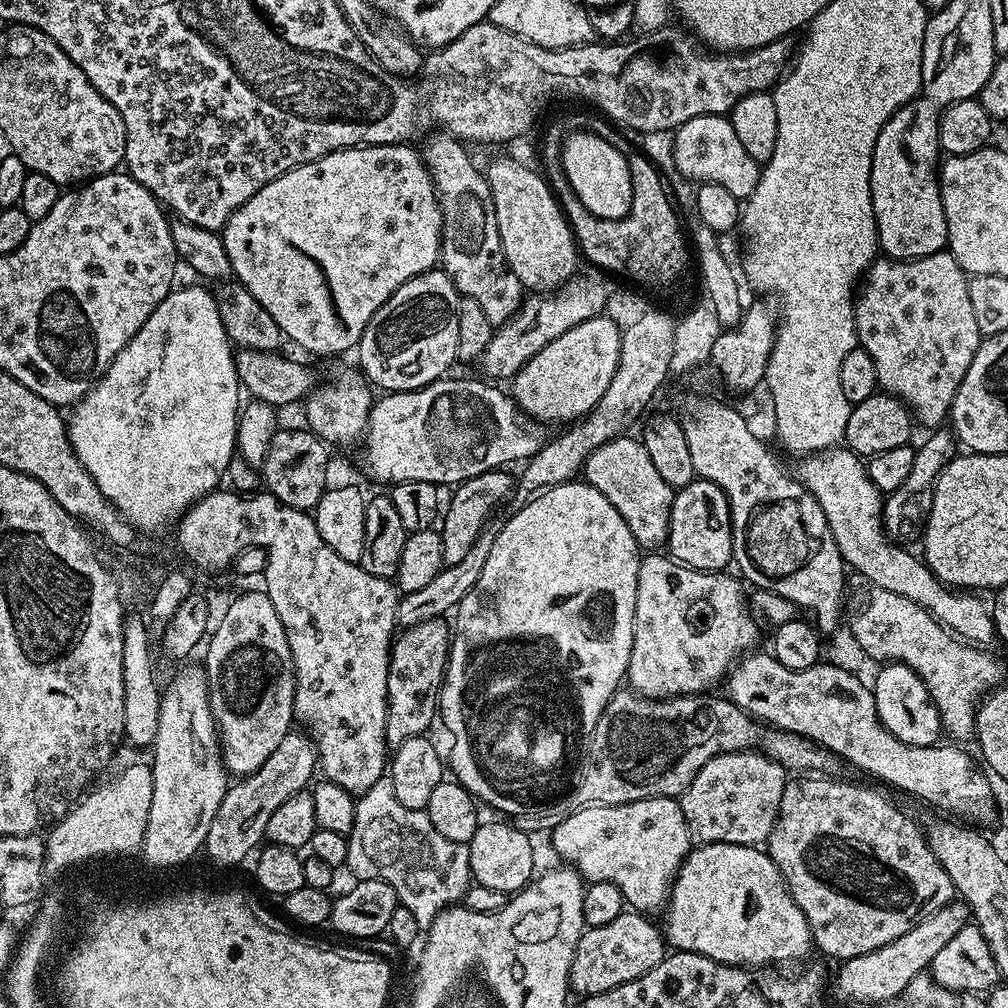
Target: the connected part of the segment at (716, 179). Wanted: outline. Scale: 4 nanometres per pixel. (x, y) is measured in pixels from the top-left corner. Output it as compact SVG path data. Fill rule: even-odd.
M728 116L690 118L690 122L675 129L672 138L672 160L682 175L700 184L726 186L738 201L743 201L752 193L754 186L758 186L762 166L750 158L746 146L742 146L738 134L734 134L734 126Z

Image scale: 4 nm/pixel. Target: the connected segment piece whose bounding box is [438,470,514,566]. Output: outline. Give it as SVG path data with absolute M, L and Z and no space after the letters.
M497 470L478 474L466 482L455 485L451 489L452 497L447 497L446 507L442 512L442 519L438 524L438 531L442 538L442 558L447 566L458 566L462 558L474 546L474 542L489 527L492 515L505 503L509 503L514 491L514 476L511 471Z

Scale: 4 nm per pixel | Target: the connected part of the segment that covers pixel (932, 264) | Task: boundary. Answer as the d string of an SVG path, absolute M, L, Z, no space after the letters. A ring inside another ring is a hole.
M948 250L923 256L921 260L877 258L863 273L854 300L856 338L859 347L870 354L870 362L874 362L879 387L887 395L904 401L928 430L949 419L958 386L962 386L962 378L966 378L966 370L970 370L970 362L974 362L974 354L980 349L982 335L970 302L969 279L969 273Z

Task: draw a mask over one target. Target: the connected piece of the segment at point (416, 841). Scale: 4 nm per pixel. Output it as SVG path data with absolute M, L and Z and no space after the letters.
M388 774L374 782L370 790L356 796L356 827L348 836L346 868L353 872L356 880L381 880L394 886L399 907L410 910L422 930L430 927L443 908L453 907L463 901L473 883L467 844L450 842L450 838L438 834L425 809L410 810L410 806L402 806L394 794L394 782Z

